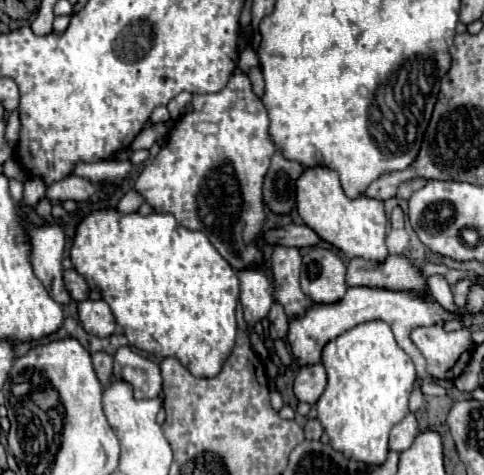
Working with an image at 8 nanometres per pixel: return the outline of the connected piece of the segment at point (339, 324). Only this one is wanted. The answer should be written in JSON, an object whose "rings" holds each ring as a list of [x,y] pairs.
{"rings":[[[358,286],[358,288],[348,288],[346,296],[336,302],[336,304],[312,304],[306,312],[306,316],[294,318],[290,320],[290,332],[288,332],[288,342],[292,346],[292,354],[296,356],[296,360],[304,366],[304,364],[316,364],[320,362],[320,354],[322,348],[334,340],[336,336],[340,336],[342,332],[362,324],[362,322],[372,322],[372,320],[382,320],[386,322],[394,336],[396,342],[400,344],[400,348],[412,358],[418,376],[426,376],[426,360],[420,352],[416,352],[416,348],[412,346],[410,340],[410,332],[412,328],[418,326],[432,326],[436,322],[444,322],[454,318],[454,314],[446,312],[438,302],[432,300],[424,300],[424,298],[416,298],[410,292],[392,292],[392,290],[380,290],[380,288],[366,288],[366,286]]]}

